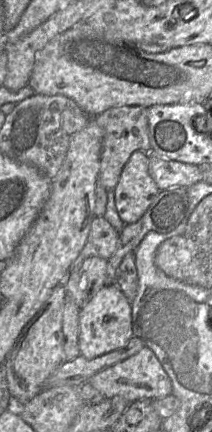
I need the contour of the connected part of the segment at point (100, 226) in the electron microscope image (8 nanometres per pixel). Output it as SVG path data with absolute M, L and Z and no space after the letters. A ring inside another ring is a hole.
M104 216L94 217L87 241L73 261L71 270L79 267L87 258L96 256L108 260L116 251L120 232Z

